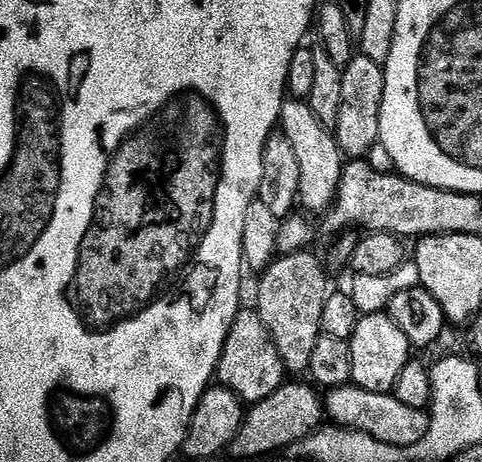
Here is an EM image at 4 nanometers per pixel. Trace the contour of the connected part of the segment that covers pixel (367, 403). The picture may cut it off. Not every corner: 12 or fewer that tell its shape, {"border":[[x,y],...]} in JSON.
{"border":[[352,383],[332,389],[325,413],[336,426],[386,445],[416,445],[424,410]]}

